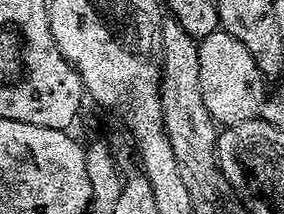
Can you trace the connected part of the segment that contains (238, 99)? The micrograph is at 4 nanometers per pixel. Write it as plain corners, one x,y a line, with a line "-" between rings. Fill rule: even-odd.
217,30
205,36
199,41
200,49
198,50
198,78
202,82
202,102
206,102
206,110
212,115
213,121
220,126
235,126
255,120
260,115
260,107
264,105
266,95
266,78
258,70
250,50
238,42
229,32

